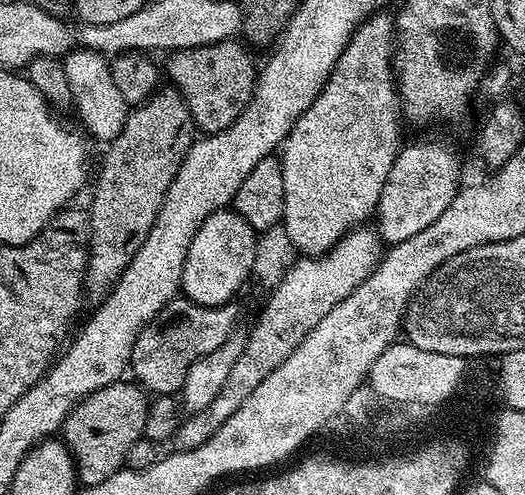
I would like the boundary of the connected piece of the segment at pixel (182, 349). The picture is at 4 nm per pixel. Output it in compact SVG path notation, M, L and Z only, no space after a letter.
M183 297L173 299L163 318L159 322L149 323L136 336L130 364L131 374L136 374L135 378L149 392L175 396L184 386L190 365L206 357L206 353L214 353L214 349L218 349L218 345L222 345L222 341L226 341L237 330L236 318L240 311L236 306L235 302L231 302L220 307L203 307L189 303Z

